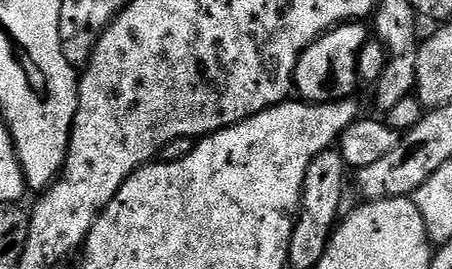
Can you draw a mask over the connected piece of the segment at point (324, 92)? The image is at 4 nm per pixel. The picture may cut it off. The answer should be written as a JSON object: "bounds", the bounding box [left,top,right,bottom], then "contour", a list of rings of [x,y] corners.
{"bounds":[294,23,370,105],"contour":[[[345,23],[329,29],[312,45],[306,46],[304,54],[296,64],[294,89],[303,100],[321,105],[327,101],[343,101],[353,96],[356,85],[361,84],[358,67],[358,55],[370,39],[370,29],[364,23]]]}

